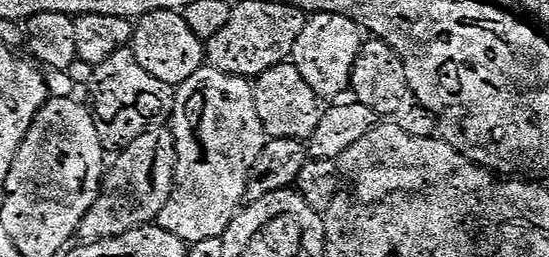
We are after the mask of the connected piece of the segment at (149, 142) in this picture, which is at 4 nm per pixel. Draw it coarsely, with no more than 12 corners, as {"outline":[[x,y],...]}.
{"outline":[[147,131],[104,162],[86,216],[117,232],[170,196],[173,141]]}

